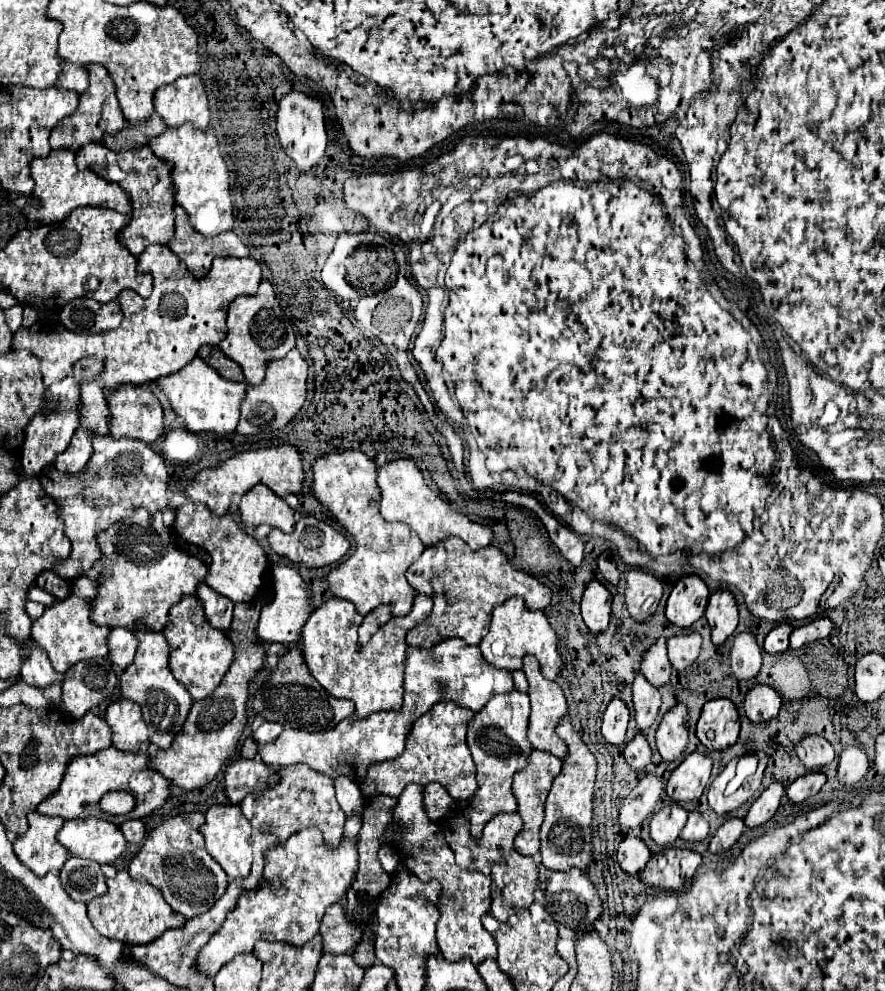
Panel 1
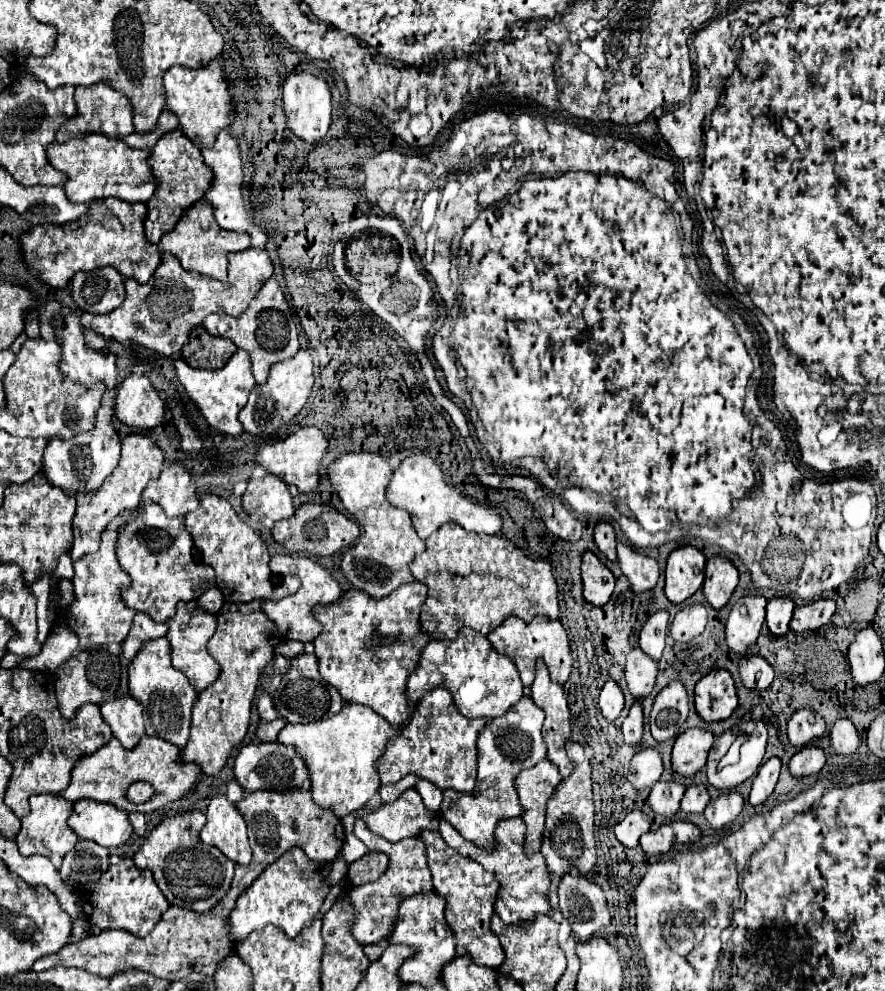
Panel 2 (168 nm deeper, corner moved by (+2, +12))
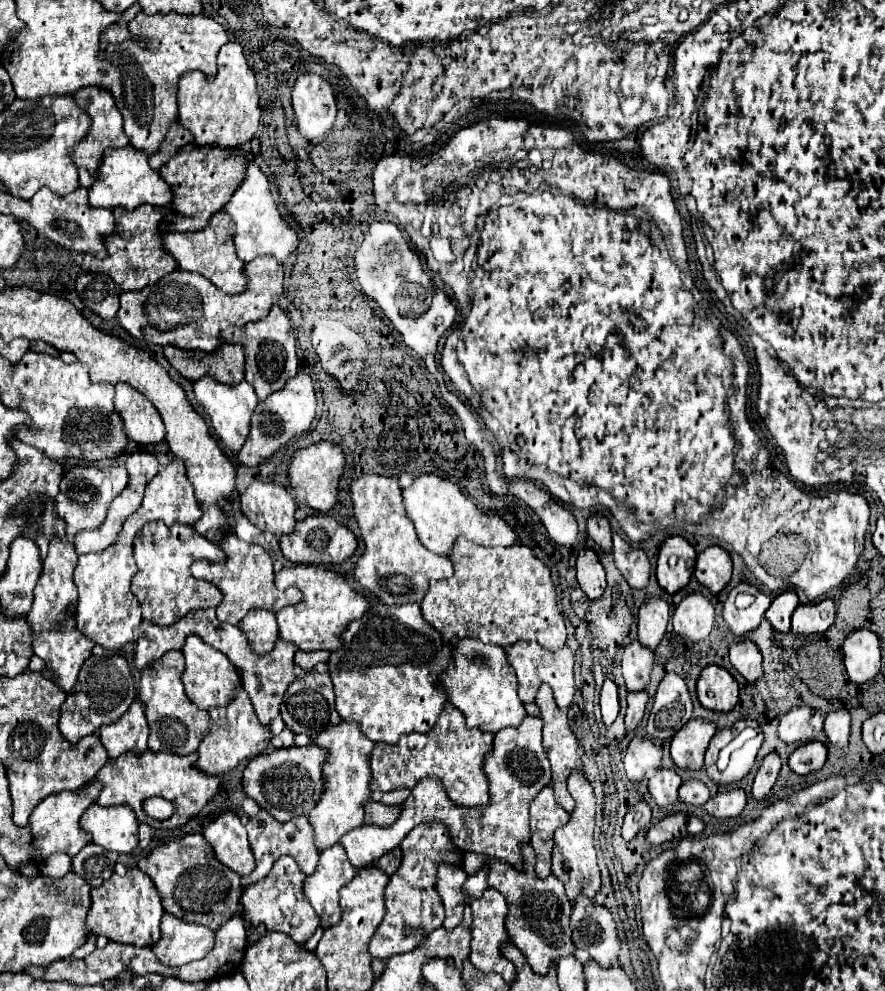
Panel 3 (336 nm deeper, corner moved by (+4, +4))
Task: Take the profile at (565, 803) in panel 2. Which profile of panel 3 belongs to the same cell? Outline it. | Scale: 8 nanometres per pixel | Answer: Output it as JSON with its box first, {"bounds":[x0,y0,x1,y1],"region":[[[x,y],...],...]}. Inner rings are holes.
{"bounds":[553,772,601,902],"region":[[[573,772],[567,780],[569,794],[575,800],[575,810],[571,812],[571,820],[555,832],[555,848],[553,848],[553,876],[565,886],[565,894],[571,902],[577,896],[585,894],[595,898],[601,888],[601,876],[597,868],[597,852],[593,846],[593,828],[595,828],[595,794],[591,784],[581,772]]]}

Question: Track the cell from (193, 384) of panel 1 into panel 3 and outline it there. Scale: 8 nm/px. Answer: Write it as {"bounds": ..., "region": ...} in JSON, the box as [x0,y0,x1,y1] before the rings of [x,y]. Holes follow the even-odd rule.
{"bounds":[193,376,259,452],"region":[[[205,376],[205,378],[201,378],[201,380],[197,380],[193,384],[193,392],[195,392],[197,402],[209,412],[215,434],[219,436],[223,446],[227,446],[233,452],[241,450],[241,446],[245,444],[245,440],[249,436],[249,430],[251,430],[251,416],[253,416],[253,412],[255,412],[255,408],[259,404],[253,386],[249,382],[245,382],[245,380],[241,384],[237,384],[237,386],[225,386],[221,382],[213,380],[211,376]]]}

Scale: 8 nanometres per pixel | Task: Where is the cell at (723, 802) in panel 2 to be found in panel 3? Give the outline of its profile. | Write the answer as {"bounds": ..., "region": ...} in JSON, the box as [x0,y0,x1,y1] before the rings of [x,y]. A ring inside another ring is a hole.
{"bounds":[703,788,745,819],"region":[[[733,788],[733,790],[723,790],[715,794],[713,798],[707,800],[703,806],[711,816],[719,819],[727,819],[739,816],[745,808],[745,790]]]}

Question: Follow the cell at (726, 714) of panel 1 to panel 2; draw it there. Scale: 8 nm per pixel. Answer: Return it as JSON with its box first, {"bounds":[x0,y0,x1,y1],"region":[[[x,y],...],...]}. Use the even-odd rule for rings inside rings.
{"bounds":[695,670,737,720],"region":[[[713,670],[695,686],[695,708],[701,720],[727,720],[737,708],[733,678],[727,670]]]}

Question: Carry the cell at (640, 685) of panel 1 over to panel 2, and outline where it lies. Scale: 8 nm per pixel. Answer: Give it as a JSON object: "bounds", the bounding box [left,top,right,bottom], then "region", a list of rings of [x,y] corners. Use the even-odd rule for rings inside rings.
{"bounds":[625,646,659,700],"region":[[[639,646],[629,652],[627,664],[625,664],[625,680],[635,700],[643,700],[651,694],[657,672],[659,672],[657,664],[647,654],[643,654]]]}

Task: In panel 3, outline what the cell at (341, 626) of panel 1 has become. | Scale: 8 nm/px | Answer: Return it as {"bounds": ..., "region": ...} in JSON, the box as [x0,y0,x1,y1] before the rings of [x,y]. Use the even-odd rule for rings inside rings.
{"bounds":[329,604,453,744],"region":[[[377,604],[367,610],[359,620],[351,622],[341,634],[343,646],[331,654],[329,672],[335,686],[335,708],[345,722],[359,724],[361,732],[373,742],[397,744],[403,734],[419,732],[425,734],[437,722],[443,704],[449,700],[443,686],[439,686],[439,676],[453,666],[451,644],[445,644],[441,634],[431,628],[421,616],[419,604],[385,606]]]}

